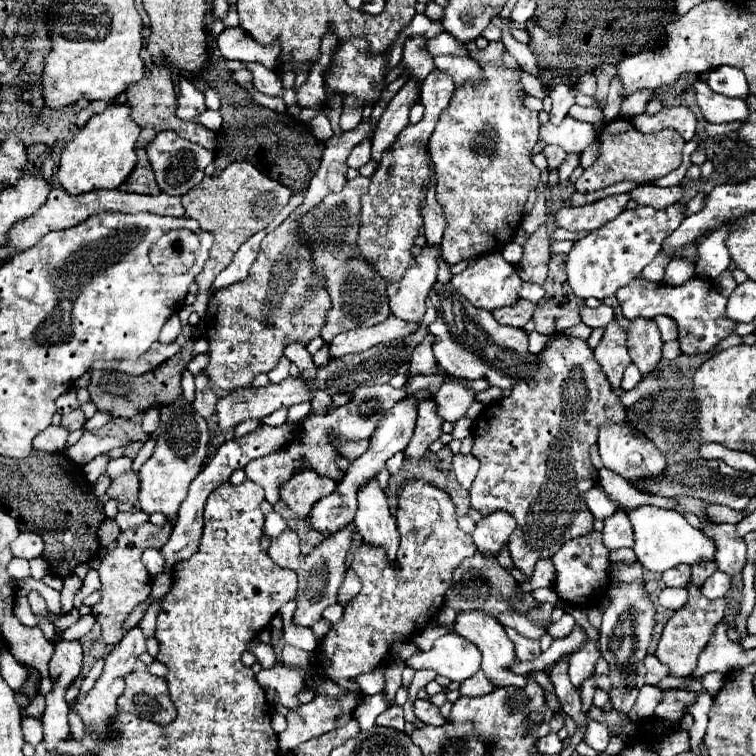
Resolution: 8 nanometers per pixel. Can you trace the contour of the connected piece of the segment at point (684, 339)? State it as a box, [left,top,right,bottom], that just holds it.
[616,276,734,354]

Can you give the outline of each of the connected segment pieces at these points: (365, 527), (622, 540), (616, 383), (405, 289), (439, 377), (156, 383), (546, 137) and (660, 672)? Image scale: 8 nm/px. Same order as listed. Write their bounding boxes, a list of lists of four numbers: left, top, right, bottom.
[[354,480,398,562],[602,512,634,550],[592,322,632,390],[386,248,440,324],[408,372,446,396],[88,348,192,418],[540,116,596,154],[644,656,668,684]]

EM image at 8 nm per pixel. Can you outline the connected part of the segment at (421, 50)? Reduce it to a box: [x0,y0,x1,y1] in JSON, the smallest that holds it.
[402,36,436,82]

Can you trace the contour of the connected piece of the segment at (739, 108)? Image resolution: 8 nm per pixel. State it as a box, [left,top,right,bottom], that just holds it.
[694,80,748,124]

